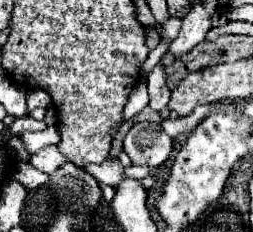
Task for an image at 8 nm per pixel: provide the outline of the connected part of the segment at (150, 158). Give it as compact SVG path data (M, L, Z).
M137 122L125 136L123 148L129 154L133 166L157 168L169 158L173 140L165 134L161 124Z

